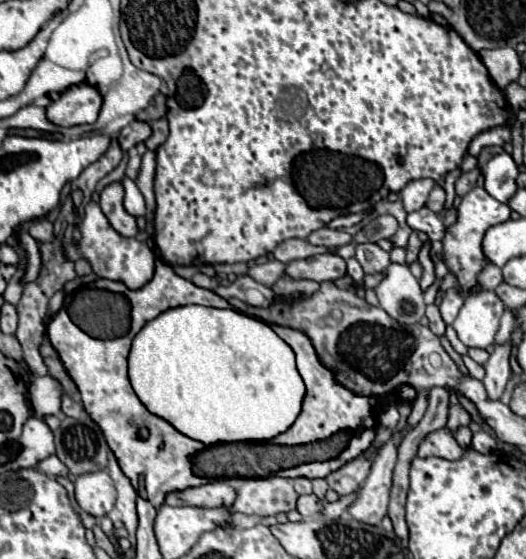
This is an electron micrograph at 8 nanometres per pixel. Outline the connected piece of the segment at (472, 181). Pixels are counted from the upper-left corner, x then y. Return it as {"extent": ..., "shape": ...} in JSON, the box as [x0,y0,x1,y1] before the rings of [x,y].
{"extent":[455,167,483,197],"shape":[[[475,167],[473,171],[463,173],[463,175],[457,179],[457,183],[455,183],[455,185],[457,185],[457,187],[455,187],[455,189],[457,189],[457,195],[461,195],[461,197],[463,197],[469,189],[473,189],[473,187],[477,185],[477,177],[479,177],[481,173],[483,173],[483,171],[481,171],[479,167]]]}

